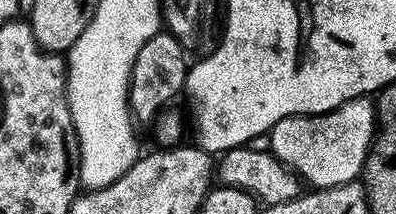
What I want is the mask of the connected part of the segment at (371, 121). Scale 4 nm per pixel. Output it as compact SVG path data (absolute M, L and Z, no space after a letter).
M360 96L318 116L288 116L275 122L275 126L267 133L267 141L269 140L267 148L275 158L279 158L279 162L283 162L297 173L310 189L334 188L340 184L354 183L360 177L375 129L377 129L377 110L374 101L369 96Z

